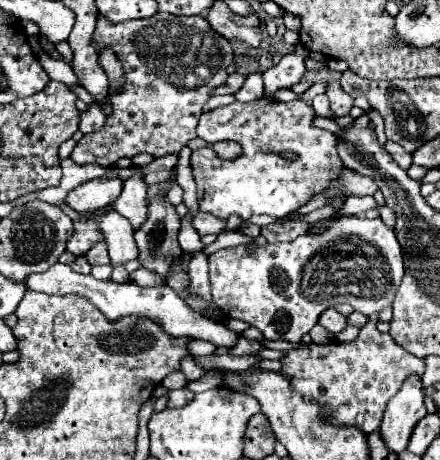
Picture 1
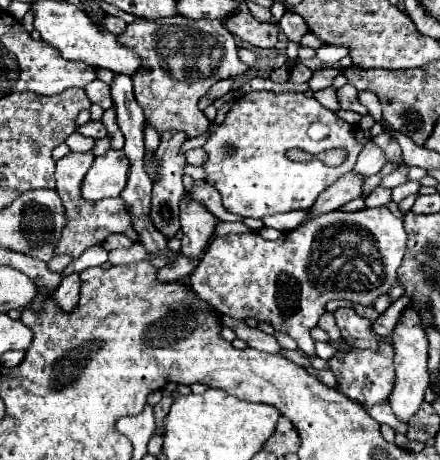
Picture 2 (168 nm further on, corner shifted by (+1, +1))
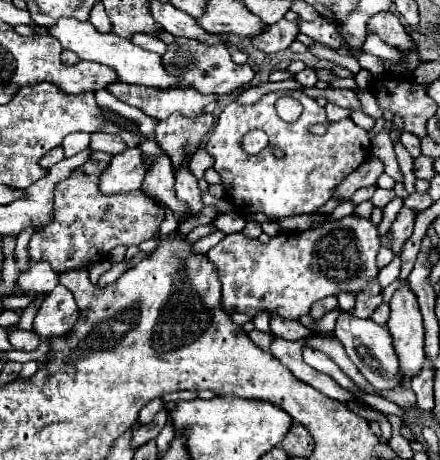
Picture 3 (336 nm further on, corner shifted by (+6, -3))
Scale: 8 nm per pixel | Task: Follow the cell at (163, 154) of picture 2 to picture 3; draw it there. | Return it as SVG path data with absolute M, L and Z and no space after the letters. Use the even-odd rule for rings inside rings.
M172 114L170 118L158 122L156 126L156 142L168 154L174 168L178 168L184 160L184 150L196 152L204 134L212 128L212 114L198 114L198 118L186 118L184 114Z

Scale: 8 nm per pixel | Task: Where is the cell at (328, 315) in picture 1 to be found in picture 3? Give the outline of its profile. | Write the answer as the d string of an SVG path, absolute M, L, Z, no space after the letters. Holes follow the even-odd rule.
M342 312L336 320L336 328L334 328L334 336L344 344L350 360L356 364L356 368L364 374L364 378L378 390L392 390L404 384L402 372L398 370L398 356L394 356L394 348L392 348L392 338L390 332L384 326L378 326L376 322L372 322L370 318L362 320L356 318L348 312Z

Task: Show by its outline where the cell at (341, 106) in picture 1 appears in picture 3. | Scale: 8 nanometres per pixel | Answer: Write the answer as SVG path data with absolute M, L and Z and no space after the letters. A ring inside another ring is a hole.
M314 86L304 87L301 91L314 99L324 97L326 100L328 100L328 102L332 102L332 104L338 104L338 106L342 106L342 108L348 108L348 110L352 110L352 108L358 108L358 106L360 106L360 102L358 102L358 96L356 96L356 94L354 94L351 89L318 89Z

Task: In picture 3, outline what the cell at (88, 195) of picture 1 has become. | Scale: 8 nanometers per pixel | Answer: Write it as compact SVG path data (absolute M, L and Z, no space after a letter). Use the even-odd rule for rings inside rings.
M126 148L124 152L116 154L110 162L110 168L102 172L100 190L104 194L120 194L138 190L150 168L150 160L138 148Z

